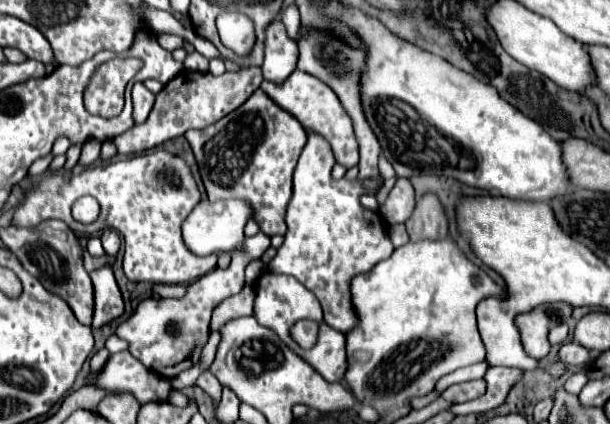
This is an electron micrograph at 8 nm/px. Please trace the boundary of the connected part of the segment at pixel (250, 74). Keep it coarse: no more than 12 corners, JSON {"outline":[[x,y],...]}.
{"outline":[[181,71],[145,123],[117,135],[141,153],[241,107],[263,81],[239,73]]}

